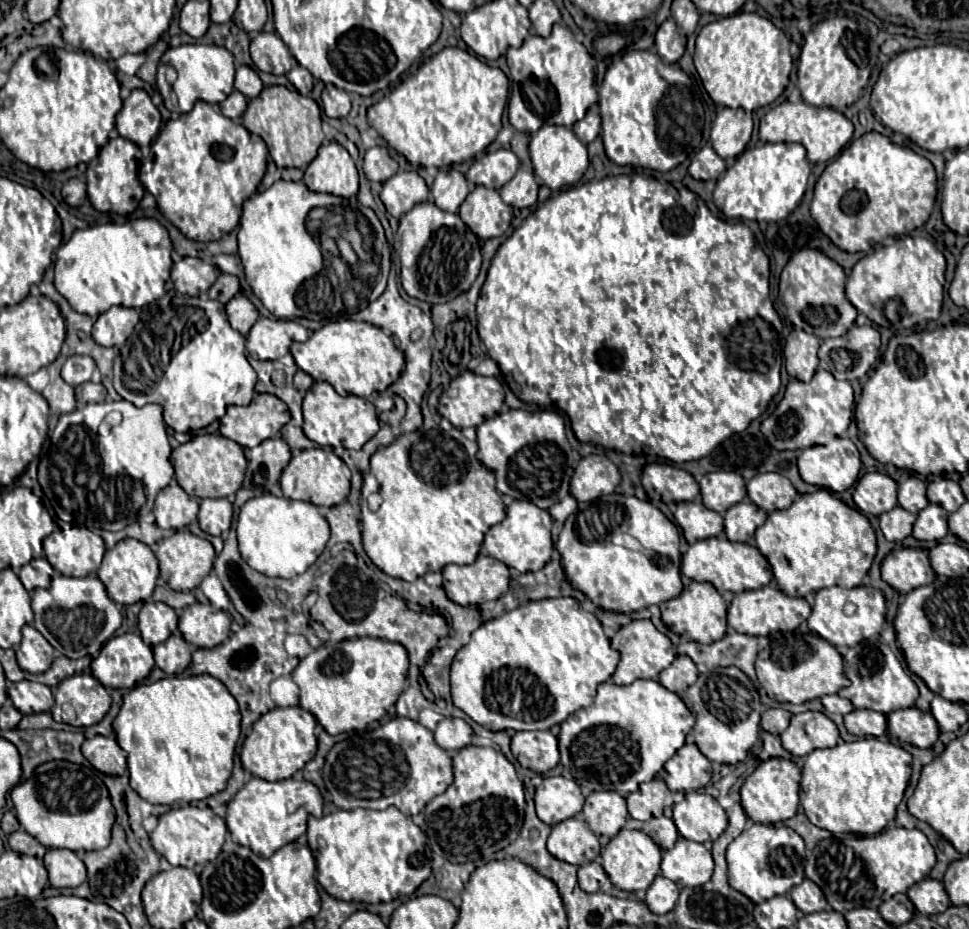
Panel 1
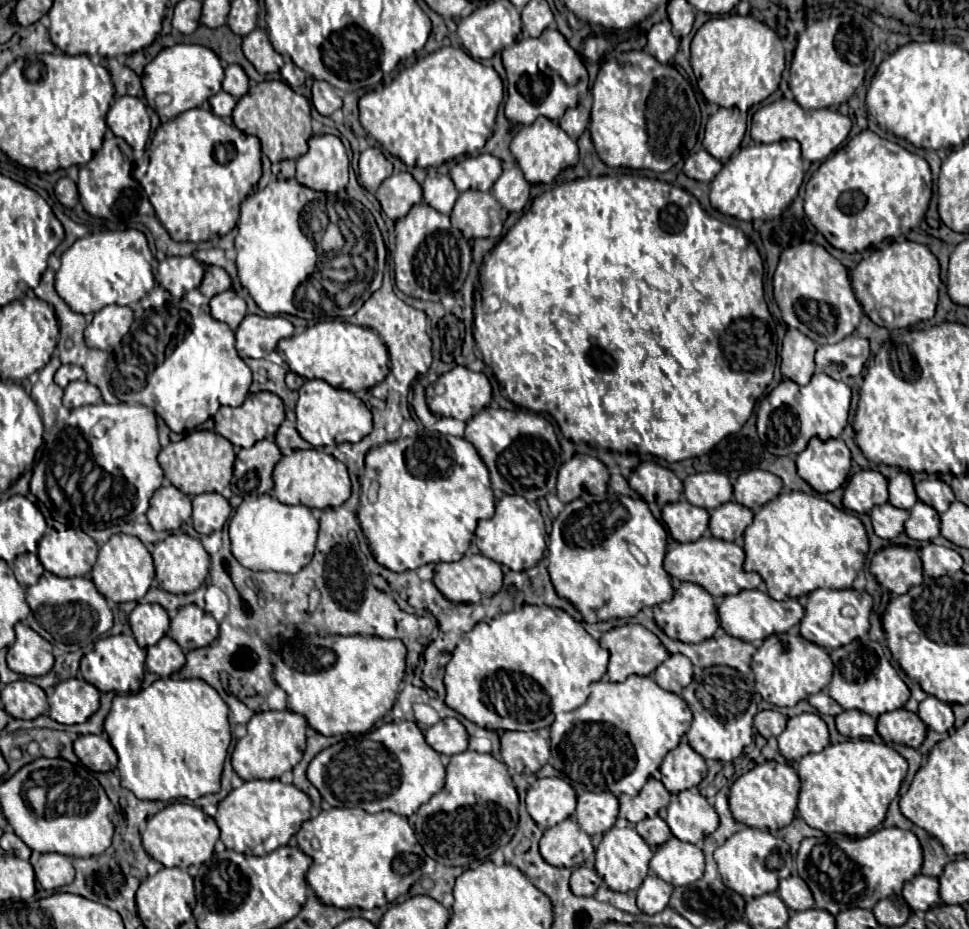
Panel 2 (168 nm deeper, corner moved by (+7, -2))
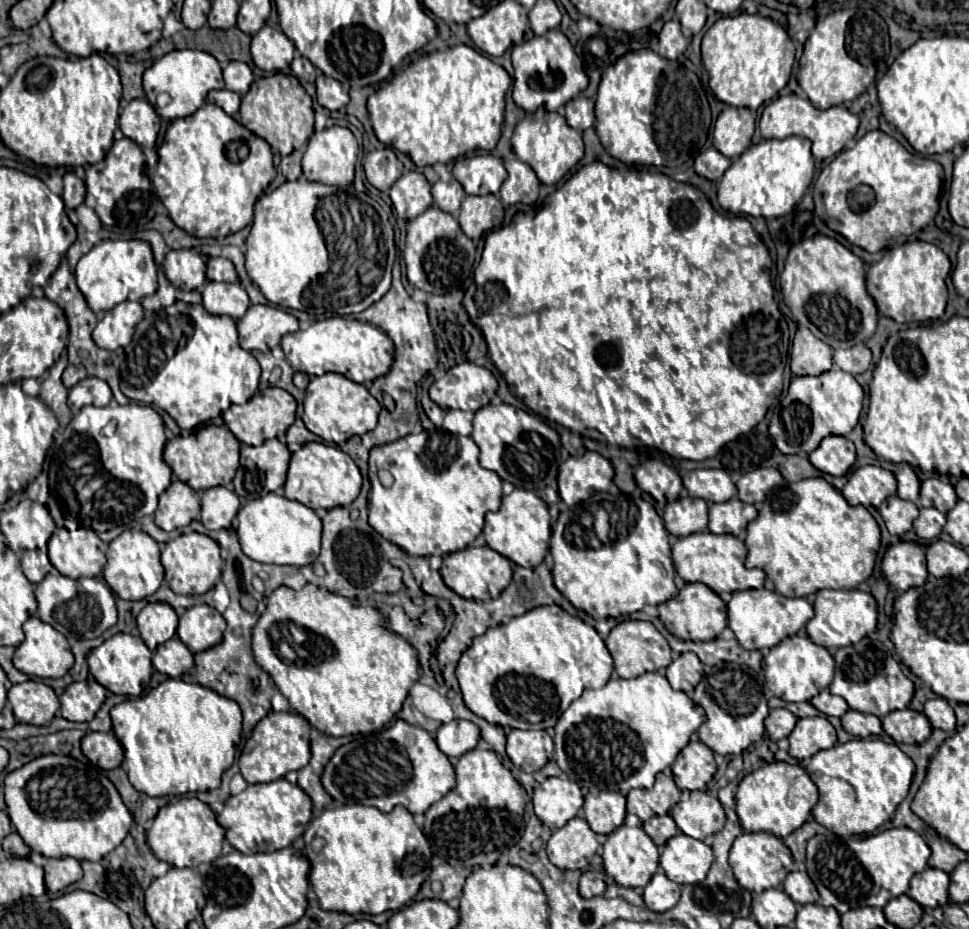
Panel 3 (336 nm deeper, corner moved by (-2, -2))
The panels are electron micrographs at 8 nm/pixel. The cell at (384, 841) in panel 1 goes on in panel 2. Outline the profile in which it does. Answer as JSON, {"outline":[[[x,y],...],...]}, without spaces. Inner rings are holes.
{"outline":[[[330,808],[320,812],[316,818],[310,818],[302,824],[296,834],[298,847],[304,854],[312,856],[312,866],[306,874],[309,886],[316,892],[320,902],[332,904],[336,908],[376,908],[392,904],[398,896],[406,894],[414,882],[422,876],[422,854],[416,850],[418,840],[408,826],[404,816],[394,812],[368,814],[360,808]]]}

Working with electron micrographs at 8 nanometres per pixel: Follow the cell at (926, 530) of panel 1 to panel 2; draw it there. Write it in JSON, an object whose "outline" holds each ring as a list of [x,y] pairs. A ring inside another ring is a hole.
{"outline":[[[916,502],[916,506],[910,510],[910,518],[906,522],[906,534],[920,542],[936,538],[940,534],[938,512],[924,502]]]}

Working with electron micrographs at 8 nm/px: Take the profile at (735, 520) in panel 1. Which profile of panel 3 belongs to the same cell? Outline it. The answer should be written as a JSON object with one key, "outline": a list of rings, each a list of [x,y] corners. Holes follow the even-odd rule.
{"outline":[[[739,498],[709,506],[709,530],[715,534],[733,534],[743,538],[747,524],[757,518],[753,504],[745,504]]]}

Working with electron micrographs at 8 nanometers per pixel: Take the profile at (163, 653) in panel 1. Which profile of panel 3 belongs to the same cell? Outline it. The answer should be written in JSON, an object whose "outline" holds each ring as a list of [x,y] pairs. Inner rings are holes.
{"outline":[[[171,638],[169,642],[157,646],[153,654],[153,666],[165,676],[179,678],[193,668],[193,654],[179,638]]]}

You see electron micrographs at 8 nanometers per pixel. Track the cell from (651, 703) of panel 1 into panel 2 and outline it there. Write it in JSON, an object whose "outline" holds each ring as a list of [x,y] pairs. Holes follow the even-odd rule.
{"outline":[[[630,676],[626,682],[610,682],[598,680],[588,686],[586,704],[572,710],[562,712],[550,726],[550,740],[552,740],[552,758],[550,764],[570,780],[572,786],[602,792],[610,790],[614,796],[620,794],[638,794],[650,774],[660,766],[662,758],[678,746],[680,738],[688,732],[692,722],[688,704],[666,690],[660,690],[656,682],[648,676]]]}

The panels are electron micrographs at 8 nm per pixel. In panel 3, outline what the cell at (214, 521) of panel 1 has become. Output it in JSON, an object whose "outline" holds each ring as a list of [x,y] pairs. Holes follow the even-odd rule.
{"outline":[[[215,486],[203,492],[201,496],[201,524],[207,530],[221,530],[233,524],[233,518],[239,512],[239,498],[235,492]]]}

